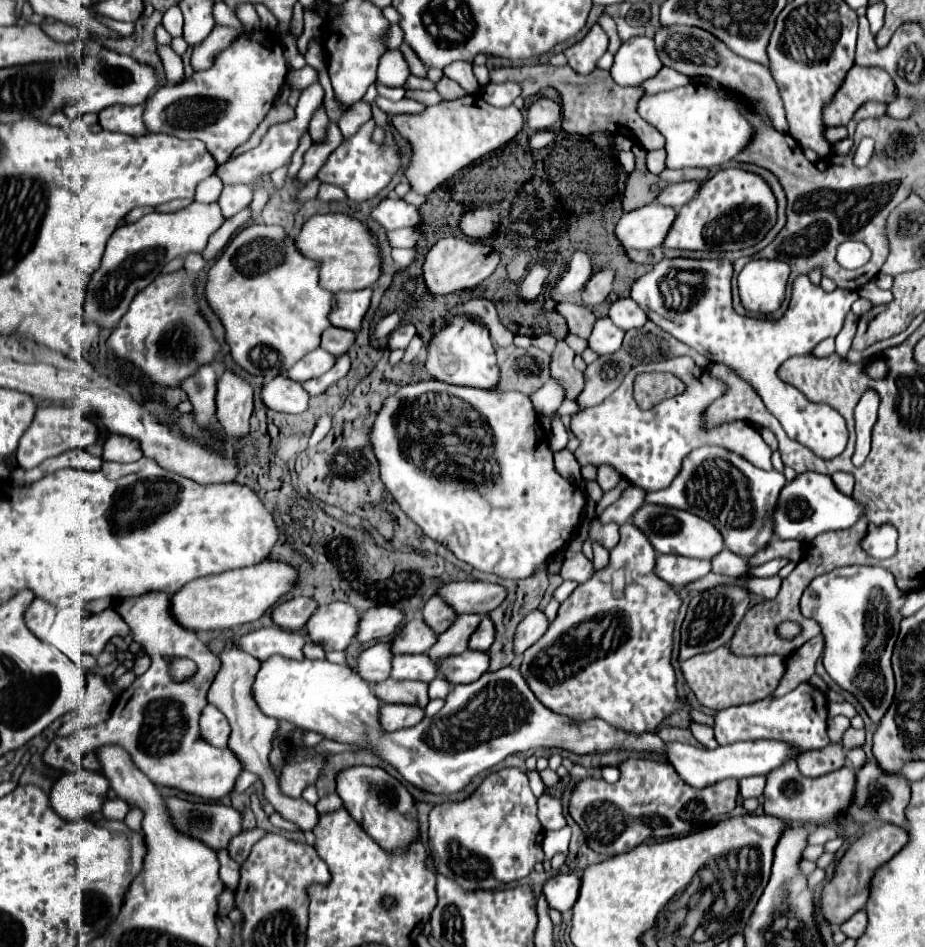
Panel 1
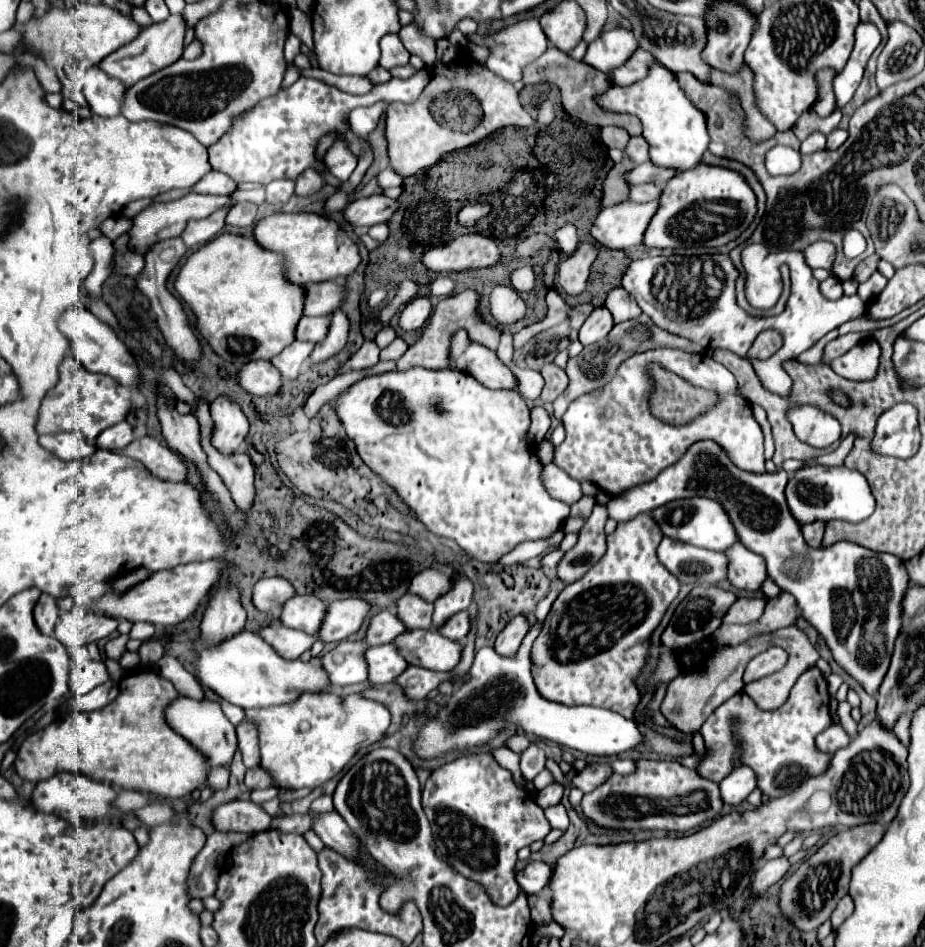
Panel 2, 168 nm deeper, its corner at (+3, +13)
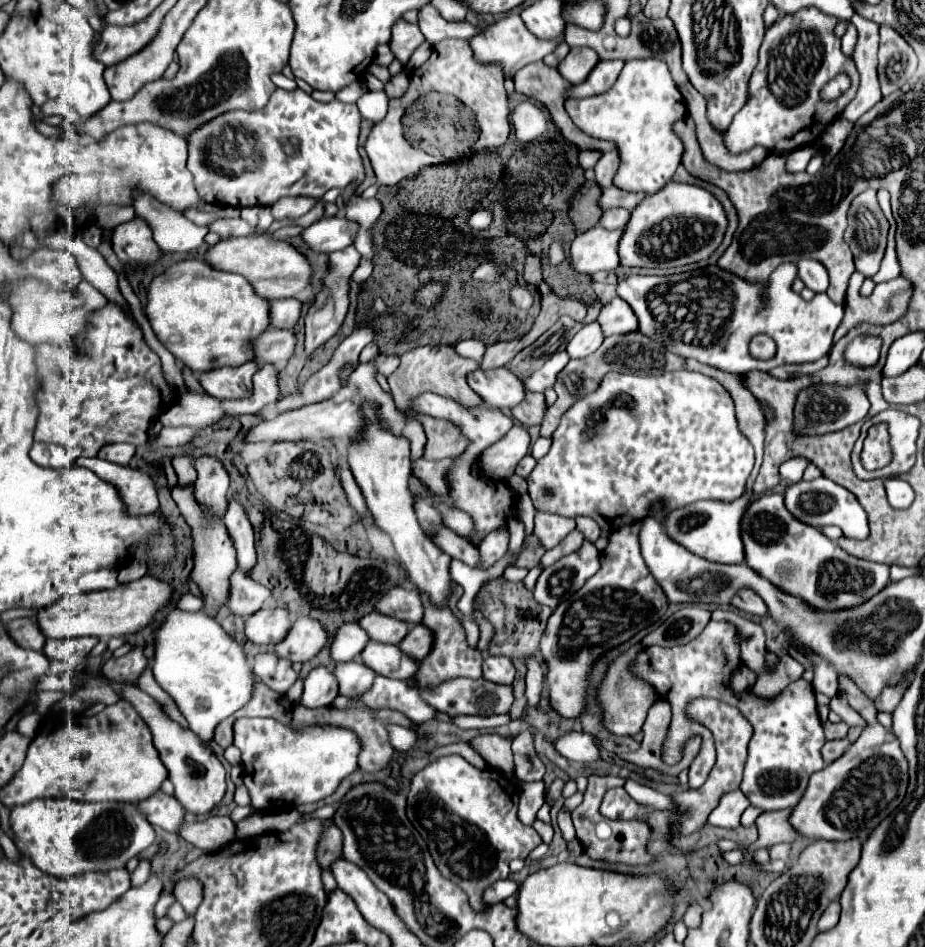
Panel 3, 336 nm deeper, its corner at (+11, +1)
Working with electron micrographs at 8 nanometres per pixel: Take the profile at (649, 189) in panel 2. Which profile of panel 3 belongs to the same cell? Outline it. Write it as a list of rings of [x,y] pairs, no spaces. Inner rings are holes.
[[[611,208],[611,210],[605,210],[599,224],[605,228],[605,230],[617,230],[617,228],[623,228],[629,220],[629,210],[625,208]]]

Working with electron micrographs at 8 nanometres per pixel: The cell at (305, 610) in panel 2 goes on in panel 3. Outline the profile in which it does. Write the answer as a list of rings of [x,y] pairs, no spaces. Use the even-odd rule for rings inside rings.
[[[261,608],[245,620],[245,634],[253,644],[277,644],[291,628],[289,612],[283,608]]]

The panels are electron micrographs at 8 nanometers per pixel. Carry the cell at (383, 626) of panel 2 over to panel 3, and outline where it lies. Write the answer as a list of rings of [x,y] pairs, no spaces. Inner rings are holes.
[[[343,624],[331,638],[329,652],[335,662],[349,662],[361,654],[369,636],[359,628],[359,624]]]

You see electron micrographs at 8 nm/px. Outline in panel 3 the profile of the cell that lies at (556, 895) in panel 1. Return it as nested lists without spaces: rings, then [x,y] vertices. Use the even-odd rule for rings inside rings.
[[[507,878],[507,880],[499,880],[497,884],[491,884],[491,886],[485,890],[483,900],[485,900],[485,904],[503,902],[505,898],[513,896],[513,894],[517,892],[517,888],[519,888],[519,884],[513,882],[513,880],[509,880],[509,878]]]

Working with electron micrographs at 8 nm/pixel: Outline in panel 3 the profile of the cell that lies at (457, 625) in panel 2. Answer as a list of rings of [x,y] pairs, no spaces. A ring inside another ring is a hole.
[[[415,624],[409,630],[409,636],[405,636],[405,640],[401,640],[401,652],[407,652],[407,656],[413,656],[413,660],[423,660],[433,644],[433,634],[429,628]]]

